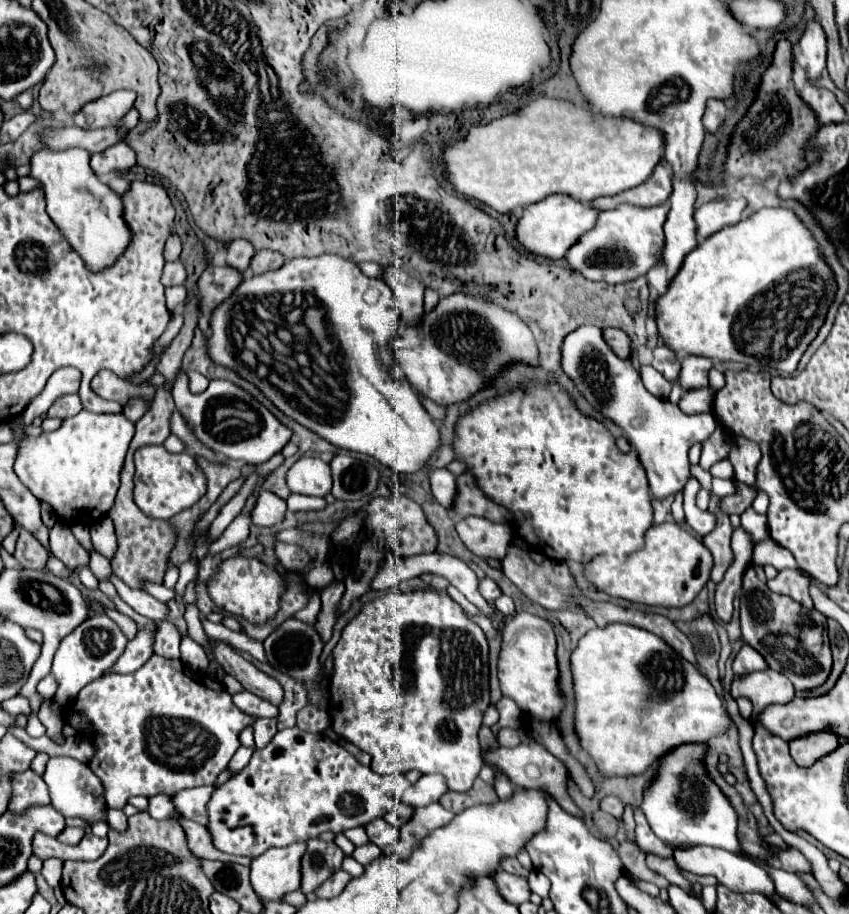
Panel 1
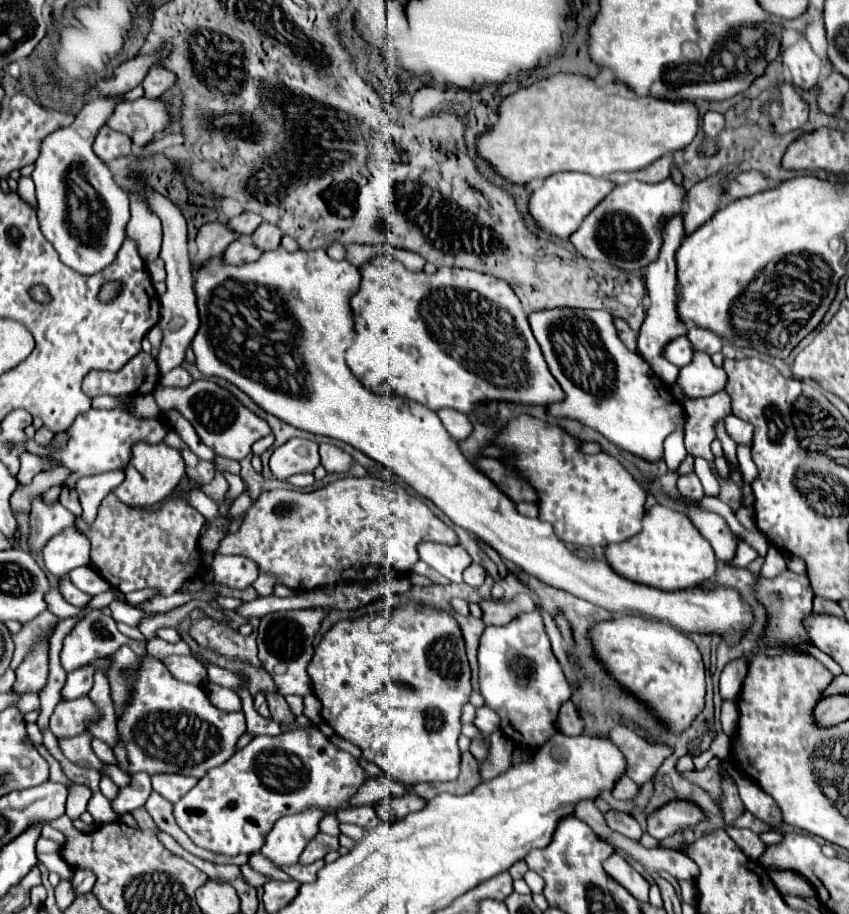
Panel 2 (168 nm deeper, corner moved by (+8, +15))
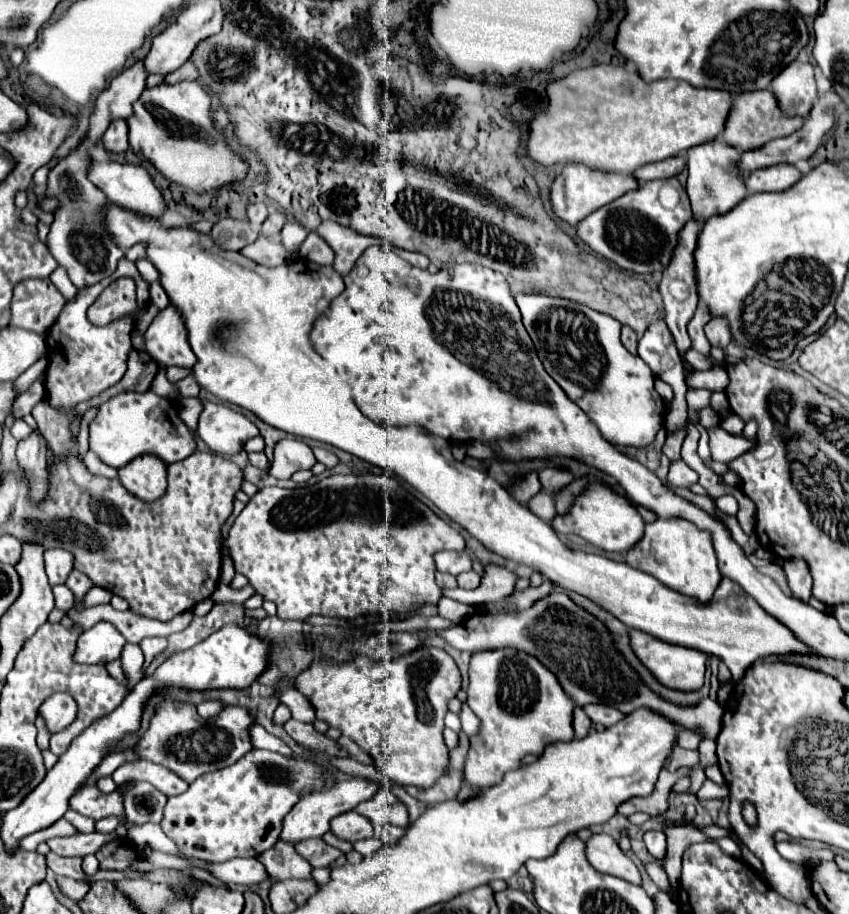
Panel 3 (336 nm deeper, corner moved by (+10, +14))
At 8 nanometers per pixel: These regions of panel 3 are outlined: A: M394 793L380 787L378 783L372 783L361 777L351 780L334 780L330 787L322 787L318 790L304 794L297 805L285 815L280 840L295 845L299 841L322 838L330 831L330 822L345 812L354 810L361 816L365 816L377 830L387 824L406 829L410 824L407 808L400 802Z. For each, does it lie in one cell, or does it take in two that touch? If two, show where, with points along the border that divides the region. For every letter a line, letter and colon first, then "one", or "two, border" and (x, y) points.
A: two, border (380, 787), (372, 796), (361, 801), (354, 809)

